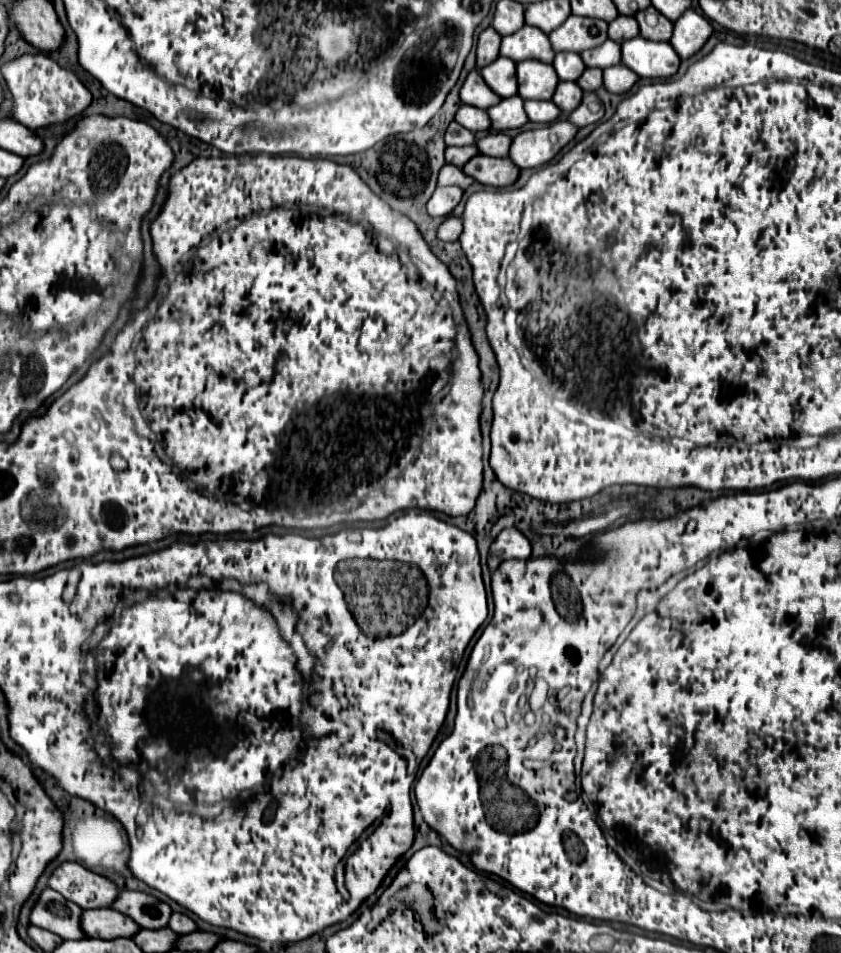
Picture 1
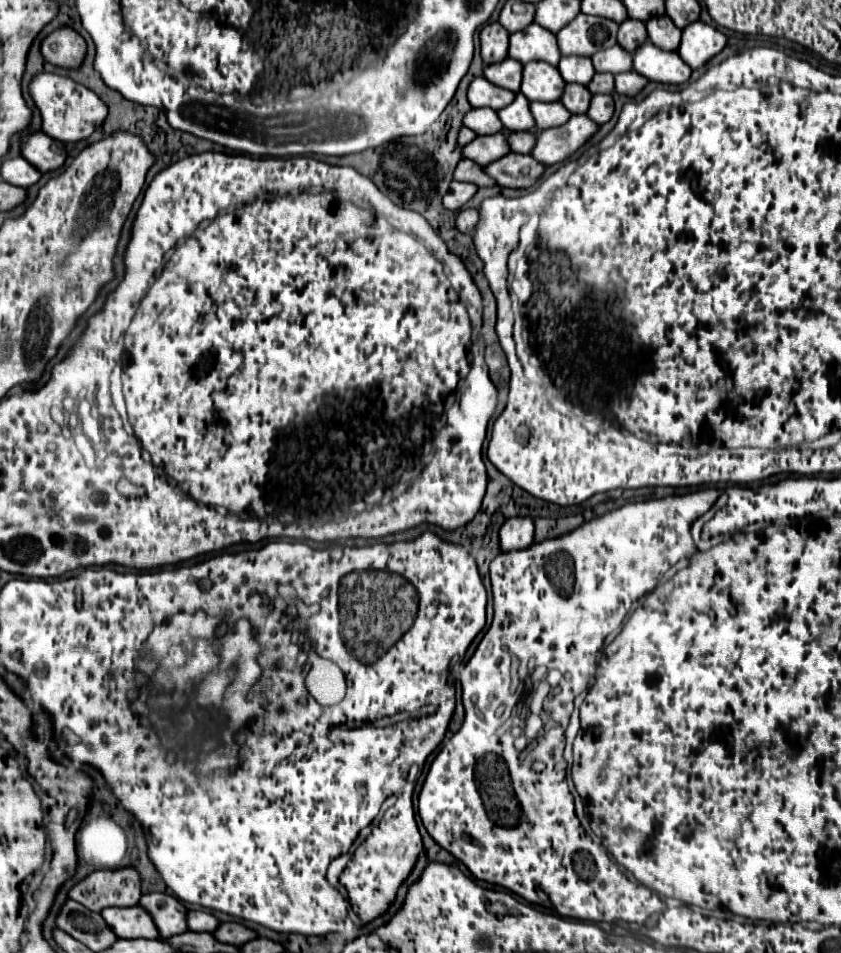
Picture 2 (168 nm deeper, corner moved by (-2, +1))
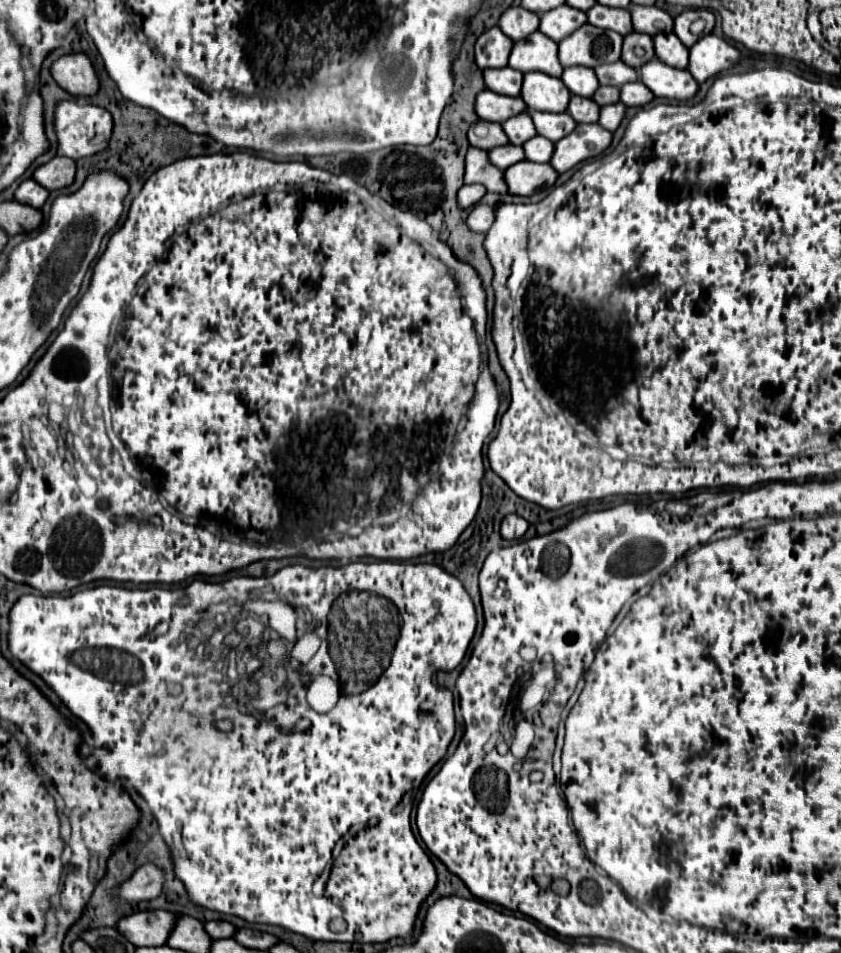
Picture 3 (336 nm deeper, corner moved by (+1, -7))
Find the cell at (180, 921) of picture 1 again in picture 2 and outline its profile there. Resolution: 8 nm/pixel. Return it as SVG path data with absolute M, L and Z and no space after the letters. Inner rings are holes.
M189 912L187 914L187 928L191 932L213 932L217 928L217 918L209 912Z

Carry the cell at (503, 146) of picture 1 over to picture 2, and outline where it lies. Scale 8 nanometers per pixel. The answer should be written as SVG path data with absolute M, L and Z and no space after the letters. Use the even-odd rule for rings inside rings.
M513 132L507 136L509 148L517 154L529 154L535 144L533 140L535 140L535 134L531 134L531 132Z

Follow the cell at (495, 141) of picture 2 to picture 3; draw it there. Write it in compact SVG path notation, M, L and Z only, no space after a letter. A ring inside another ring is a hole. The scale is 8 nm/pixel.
M506 144L506 146L498 146L498 148L492 148L488 152L490 156L490 162L500 168L500 170L506 170L510 168L514 162L522 162L526 156L522 152L522 146L514 146L514 144Z

